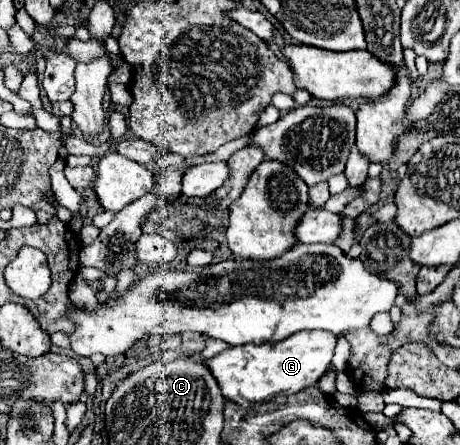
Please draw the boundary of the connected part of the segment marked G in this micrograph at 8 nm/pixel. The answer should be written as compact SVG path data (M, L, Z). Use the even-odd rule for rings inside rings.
M304 330L272 345L238 345L228 347L218 357L208 359L212 375L220 383L222 395L242 407L266 401L278 393L292 395L312 387L330 369L338 337L324 330Z

